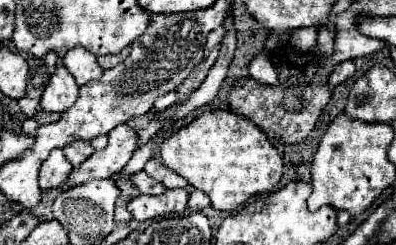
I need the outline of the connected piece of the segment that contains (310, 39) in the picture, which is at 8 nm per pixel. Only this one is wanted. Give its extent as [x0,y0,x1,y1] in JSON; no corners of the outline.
[289,26,317,52]

